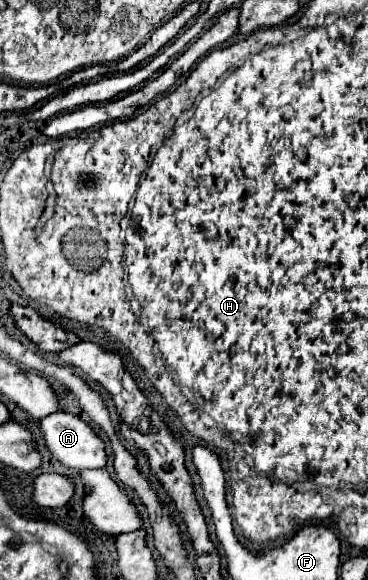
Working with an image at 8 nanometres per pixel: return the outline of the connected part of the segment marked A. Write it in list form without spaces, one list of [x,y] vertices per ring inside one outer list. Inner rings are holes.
[[[54,412],[52,416],[40,418],[40,430],[46,442],[46,448],[50,454],[62,462],[68,468],[76,470],[86,470],[86,468],[104,468],[106,464],[106,452],[104,452],[104,442],[94,434],[94,430],[80,420],[78,416],[72,416],[68,412]]]

